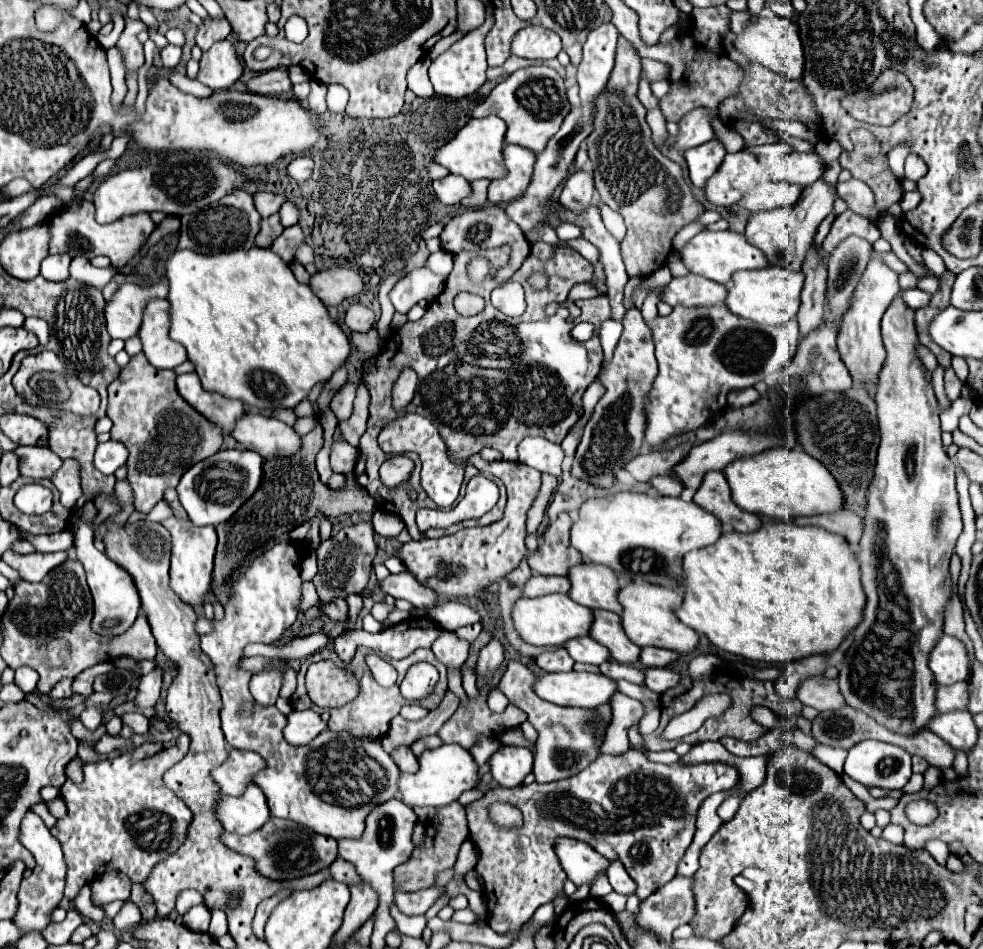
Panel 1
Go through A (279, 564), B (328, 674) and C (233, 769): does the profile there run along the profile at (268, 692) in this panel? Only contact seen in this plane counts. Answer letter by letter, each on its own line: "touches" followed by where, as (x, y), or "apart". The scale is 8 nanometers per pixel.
A: touches (253, 695)
B: apart
C: apart

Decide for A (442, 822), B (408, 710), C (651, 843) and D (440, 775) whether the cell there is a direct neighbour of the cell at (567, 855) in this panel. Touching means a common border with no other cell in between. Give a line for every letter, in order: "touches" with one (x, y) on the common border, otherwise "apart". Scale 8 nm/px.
A: apart
B: apart
C: touches (558, 856)
D: apart

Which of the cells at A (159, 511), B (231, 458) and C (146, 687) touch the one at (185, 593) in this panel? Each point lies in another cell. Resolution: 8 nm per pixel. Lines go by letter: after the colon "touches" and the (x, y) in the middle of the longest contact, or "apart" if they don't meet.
A: touches (166, 518)
B: touches (200, 526)
C: apart

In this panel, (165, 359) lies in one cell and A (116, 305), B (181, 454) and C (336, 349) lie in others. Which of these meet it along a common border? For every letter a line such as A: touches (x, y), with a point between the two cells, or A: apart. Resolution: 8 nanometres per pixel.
A: touches (144, 308)
B: touches (153, 365)
C: touches (168, 334)

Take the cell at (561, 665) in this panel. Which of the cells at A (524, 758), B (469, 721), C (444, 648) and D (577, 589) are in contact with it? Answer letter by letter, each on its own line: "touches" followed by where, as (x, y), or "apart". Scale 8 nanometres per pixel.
A: apart
B: apart
C: apart
D: apart

